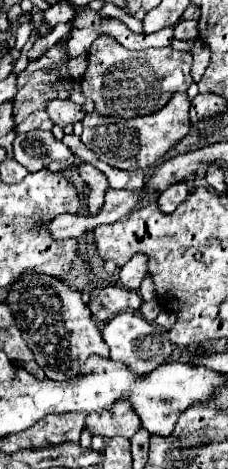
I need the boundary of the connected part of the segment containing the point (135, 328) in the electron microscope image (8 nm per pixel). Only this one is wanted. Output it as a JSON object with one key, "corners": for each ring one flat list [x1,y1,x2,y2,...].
{"corners":[[118,313,116,317,112,317,104,329,102,329,102,339,106,341,106,345,110,347,110,357,112,361,118,361,122,365,126,365,132,373,150,373,152,369,156,369,158,365,162,365,166,361,166,357,172,353,172,345,168,341,166,331,162,333,154,333,154,329,158,329,156,325,150,325,144,317,136,315,136,313]]}

